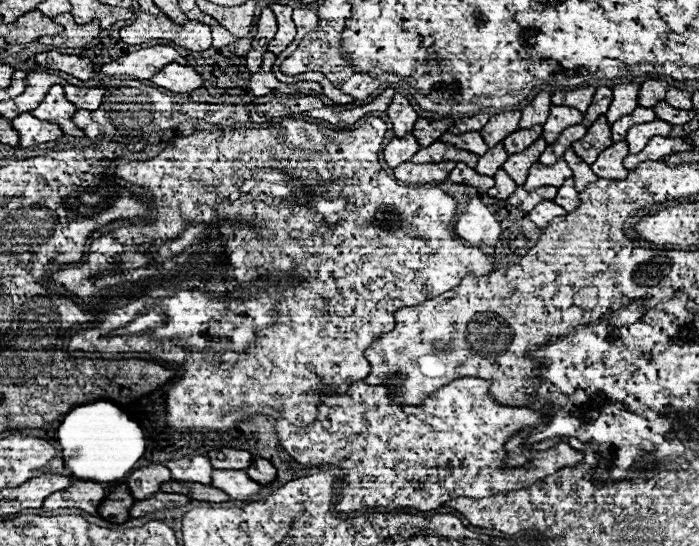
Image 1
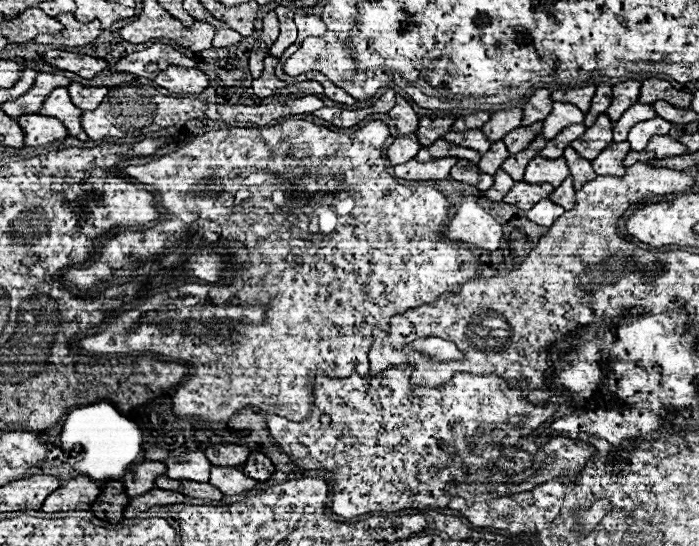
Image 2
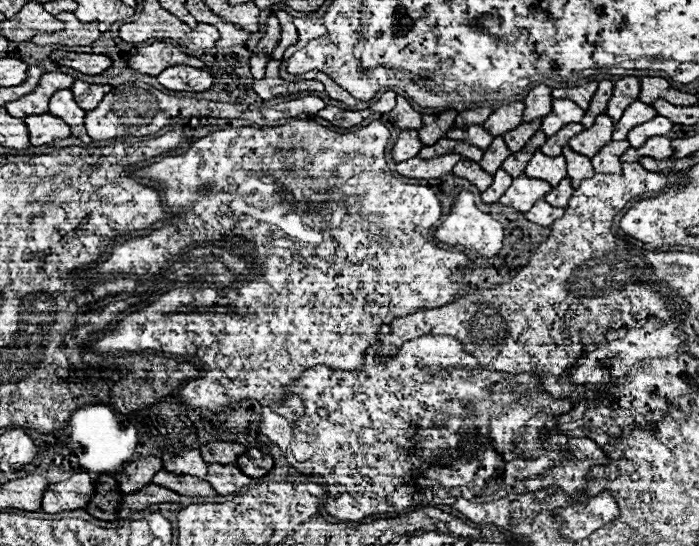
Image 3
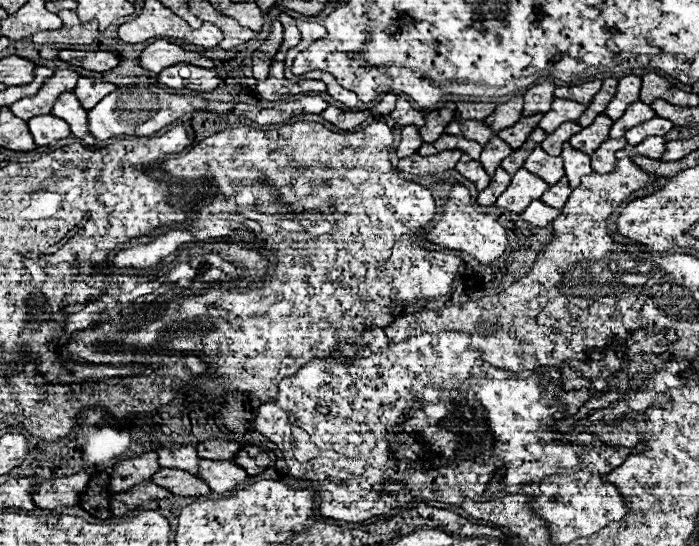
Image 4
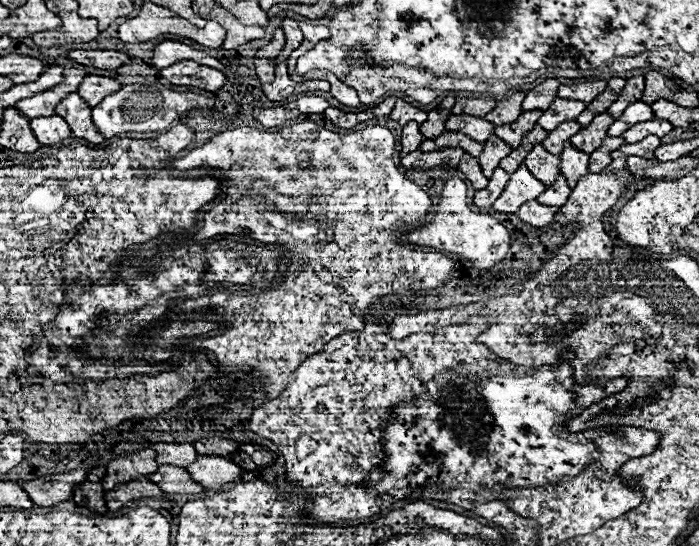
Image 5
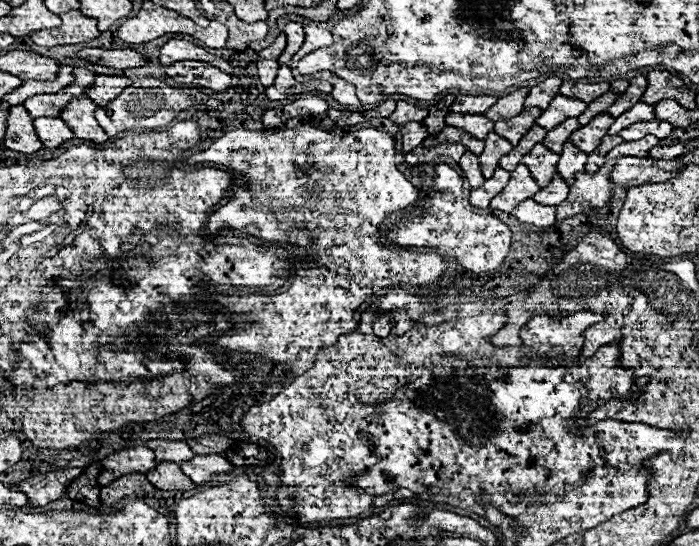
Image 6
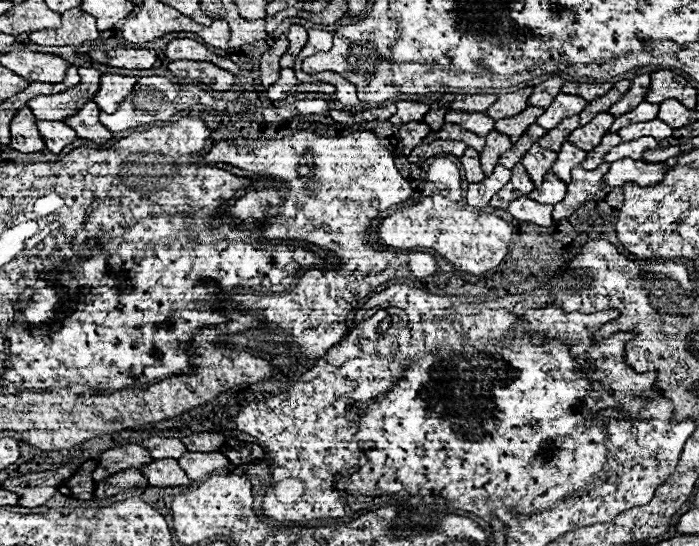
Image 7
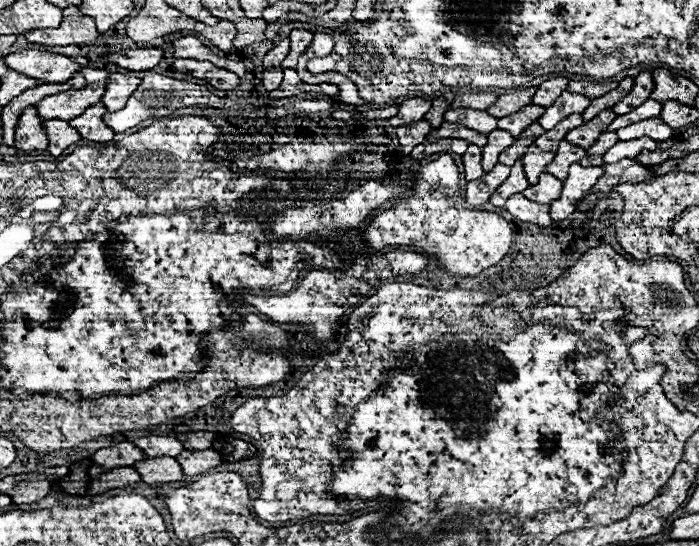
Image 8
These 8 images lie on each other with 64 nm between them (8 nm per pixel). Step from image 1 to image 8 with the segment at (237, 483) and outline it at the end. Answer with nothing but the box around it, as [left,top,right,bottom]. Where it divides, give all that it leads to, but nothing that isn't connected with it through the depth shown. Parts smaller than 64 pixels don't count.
[176,450,222,476]

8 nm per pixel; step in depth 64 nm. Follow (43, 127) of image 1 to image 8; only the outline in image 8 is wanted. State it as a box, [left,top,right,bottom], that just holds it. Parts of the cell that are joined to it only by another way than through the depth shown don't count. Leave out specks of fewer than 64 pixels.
[44,120,82,158]

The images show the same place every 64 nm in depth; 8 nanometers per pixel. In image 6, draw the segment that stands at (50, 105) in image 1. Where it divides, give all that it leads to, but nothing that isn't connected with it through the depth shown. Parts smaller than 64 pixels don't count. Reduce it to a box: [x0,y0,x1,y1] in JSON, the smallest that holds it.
[62,98,108,144]

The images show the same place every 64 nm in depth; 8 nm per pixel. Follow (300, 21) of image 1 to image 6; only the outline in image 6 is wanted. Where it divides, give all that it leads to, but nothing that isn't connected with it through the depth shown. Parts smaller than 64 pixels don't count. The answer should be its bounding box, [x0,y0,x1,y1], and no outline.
[302,26,332,56]

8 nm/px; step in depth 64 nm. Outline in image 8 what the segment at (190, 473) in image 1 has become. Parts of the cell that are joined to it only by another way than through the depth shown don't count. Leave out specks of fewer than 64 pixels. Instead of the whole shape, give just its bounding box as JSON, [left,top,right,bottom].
[134,436,182,458]

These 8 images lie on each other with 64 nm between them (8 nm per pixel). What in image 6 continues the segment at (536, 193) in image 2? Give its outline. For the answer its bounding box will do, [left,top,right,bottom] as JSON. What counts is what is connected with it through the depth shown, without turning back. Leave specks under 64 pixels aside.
[490,164,538,212]

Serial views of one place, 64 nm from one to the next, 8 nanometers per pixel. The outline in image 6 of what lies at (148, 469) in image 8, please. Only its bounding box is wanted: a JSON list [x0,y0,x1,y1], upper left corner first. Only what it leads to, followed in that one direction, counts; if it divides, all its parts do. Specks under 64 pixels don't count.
[146,462,196,490]

